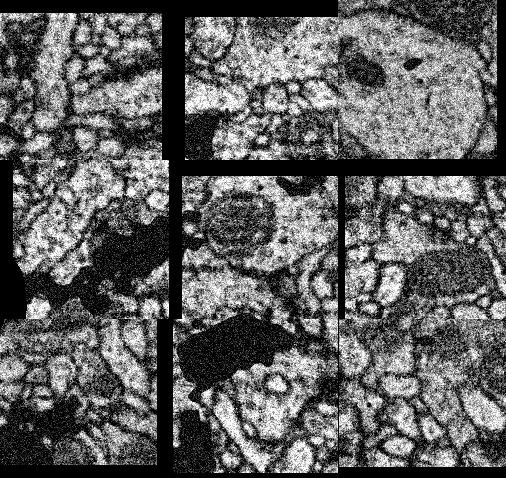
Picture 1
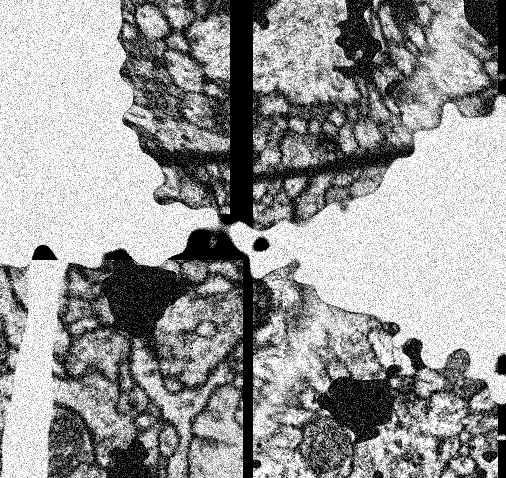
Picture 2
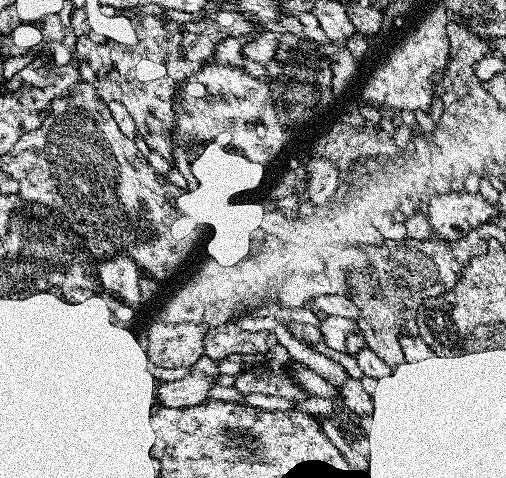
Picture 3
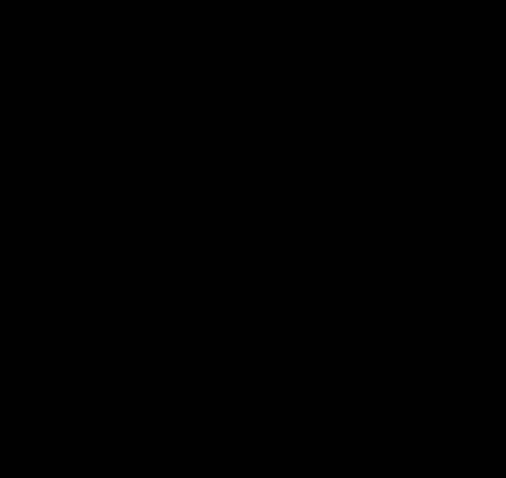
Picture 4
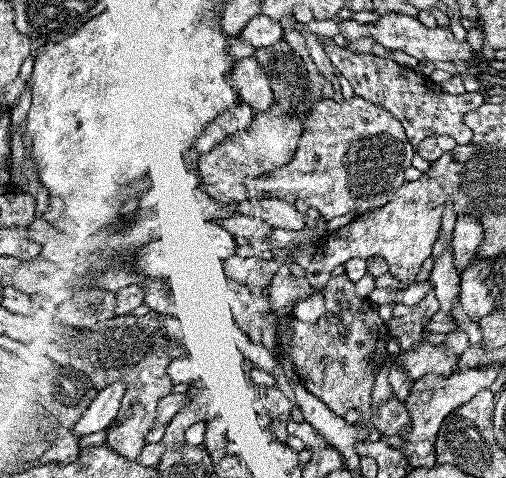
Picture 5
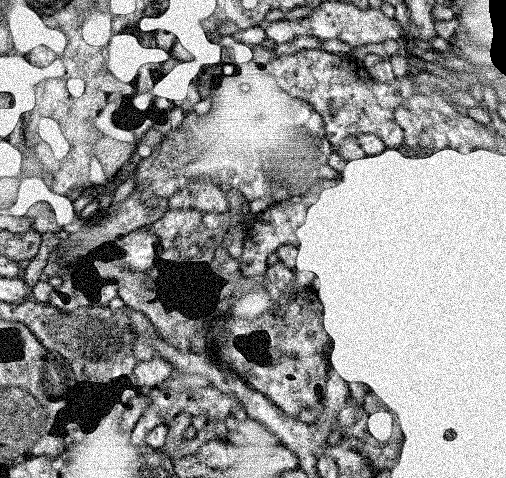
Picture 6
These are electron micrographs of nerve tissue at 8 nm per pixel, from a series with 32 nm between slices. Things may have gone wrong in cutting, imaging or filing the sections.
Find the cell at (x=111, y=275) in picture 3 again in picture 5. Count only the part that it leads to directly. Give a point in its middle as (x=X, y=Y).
(x=468, y=237)

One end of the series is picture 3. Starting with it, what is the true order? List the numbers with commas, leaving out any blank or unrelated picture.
3, 1, 2, 6, 5

